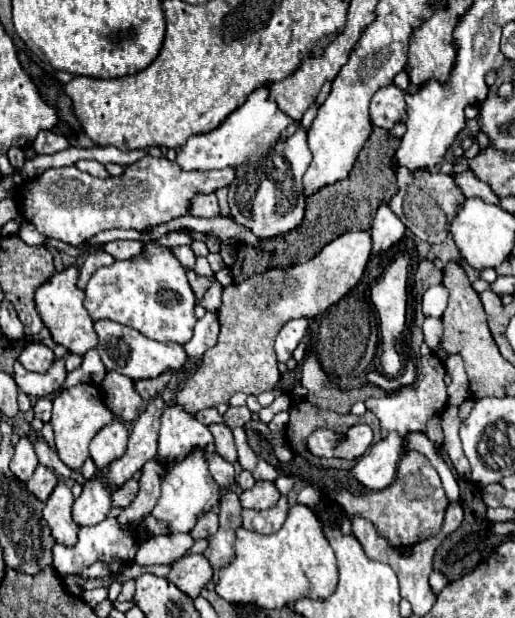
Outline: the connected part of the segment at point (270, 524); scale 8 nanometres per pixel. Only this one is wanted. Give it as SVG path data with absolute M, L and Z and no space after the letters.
M282 496L280 502L276 504L276 508L244 510L242 520L244 520L246 530L258 532L258 534L272 534L272 532L278 532L282 528L286 514L288 514L288 504L286 504L286 496Z

